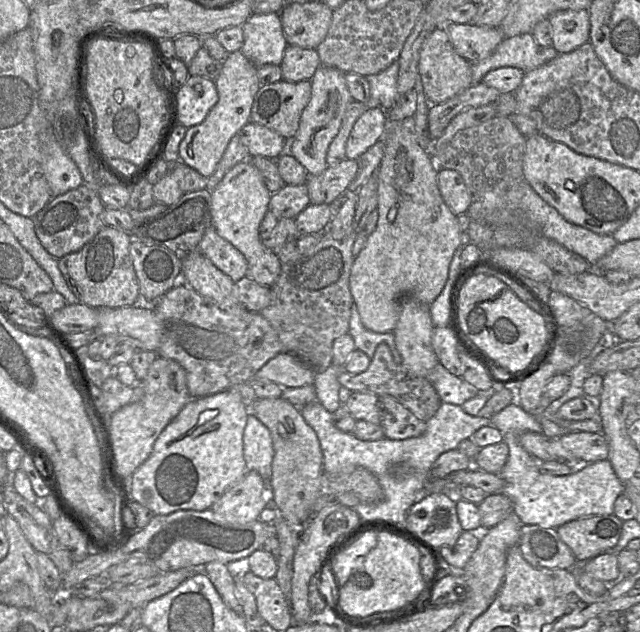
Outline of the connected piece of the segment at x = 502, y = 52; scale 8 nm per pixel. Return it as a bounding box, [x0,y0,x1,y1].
[472,33,560,84]

